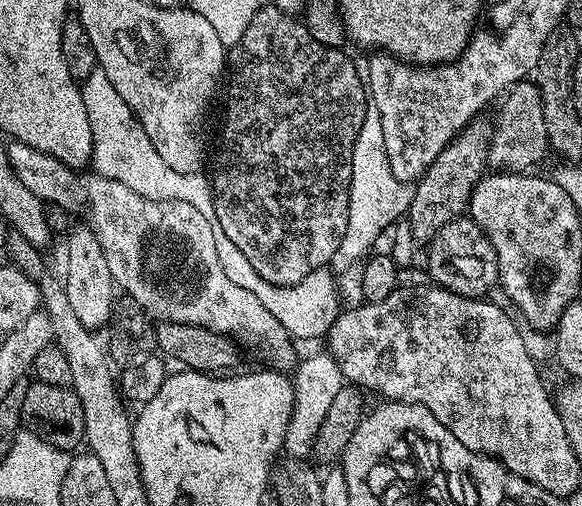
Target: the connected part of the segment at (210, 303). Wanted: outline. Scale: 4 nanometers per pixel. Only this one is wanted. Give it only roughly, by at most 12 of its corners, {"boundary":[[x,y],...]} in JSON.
{"boundary":[[95,173],[80,191],[113,284],[153,320],[294,339],[226,277],[213,220]]}

